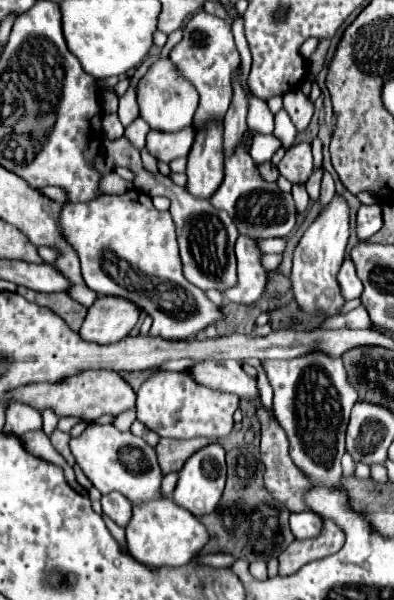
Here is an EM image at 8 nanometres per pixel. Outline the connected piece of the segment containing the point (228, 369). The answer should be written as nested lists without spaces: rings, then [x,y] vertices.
[[[206,360],[190,368],[190,372],[194,374],[196,382],[220,392],[232,392],[240,400],[254,402],[260,398],[258,378],[246,374],[242,370],[242,364],[236,360],[222,360],[222,362]]]

